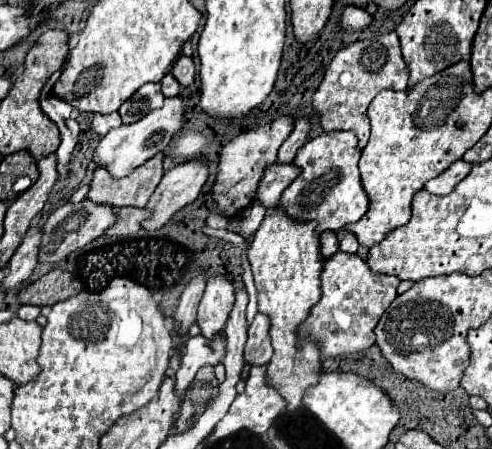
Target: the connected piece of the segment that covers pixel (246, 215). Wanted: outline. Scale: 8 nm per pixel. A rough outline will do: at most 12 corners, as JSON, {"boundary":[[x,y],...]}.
{"boundary":[[255,201],[241,215],[241,225],[227,231],[249,239],[259,229],[265,207]]}

